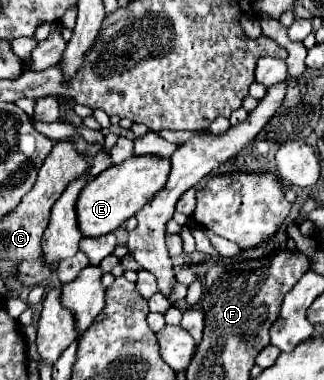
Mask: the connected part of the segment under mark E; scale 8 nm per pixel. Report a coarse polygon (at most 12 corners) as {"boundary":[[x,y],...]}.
{"boundary":[[133,155],[87,183],[81,233],[115,231],[163,189],[169,159]]}

